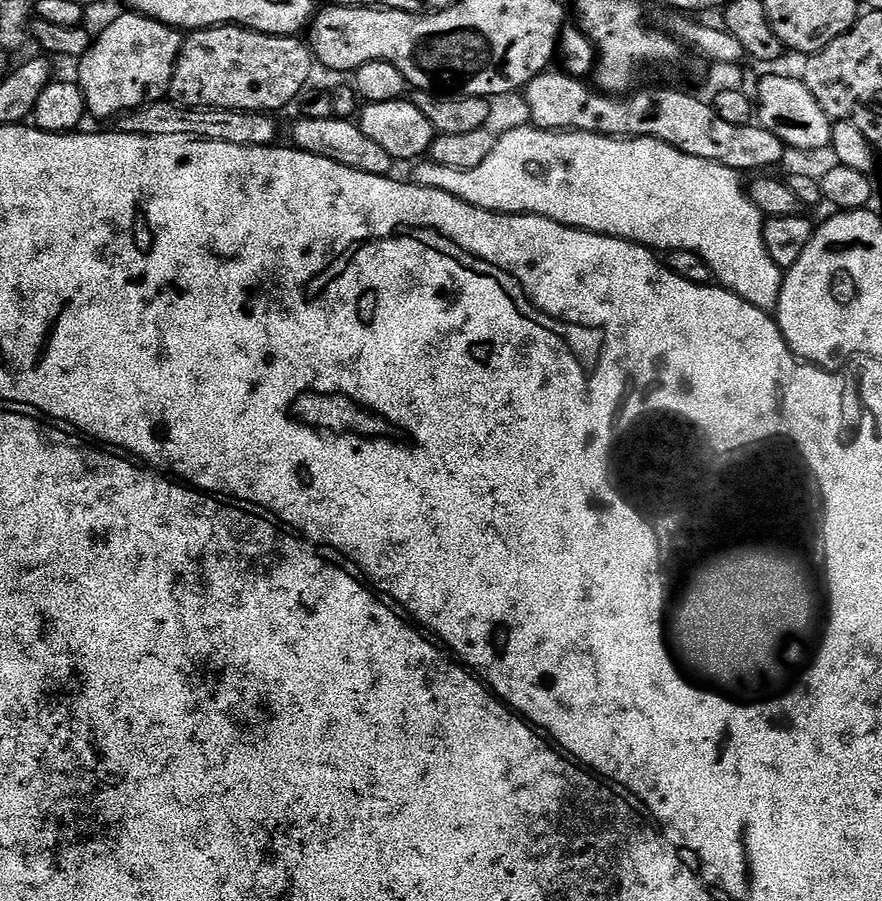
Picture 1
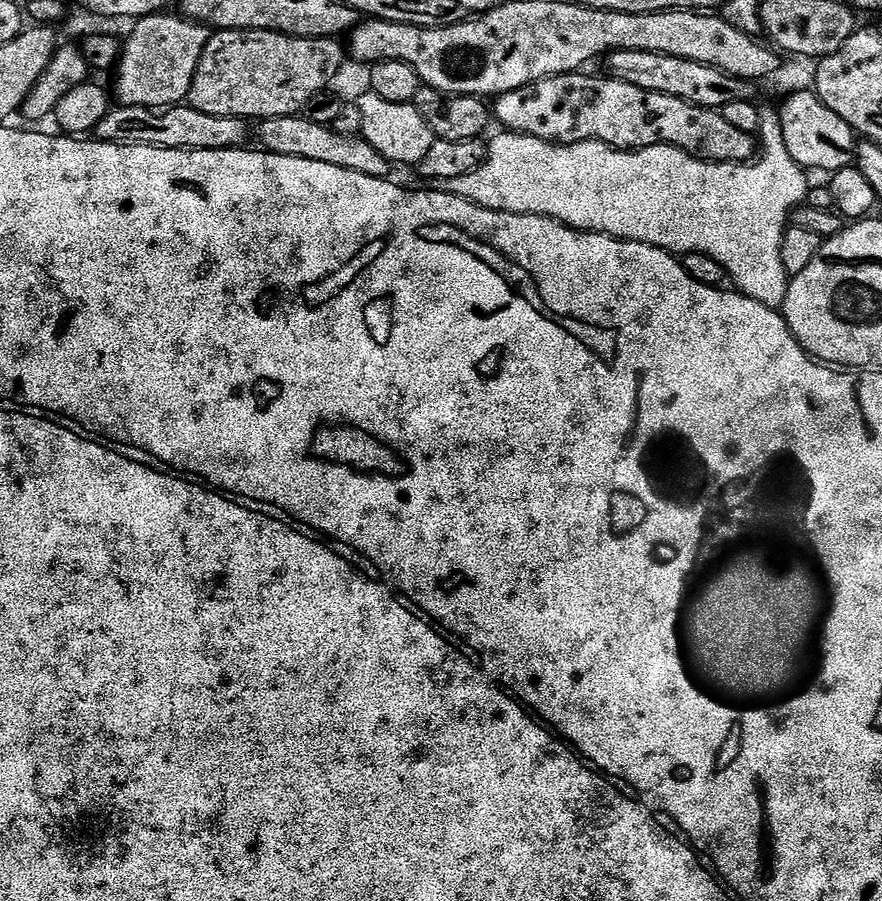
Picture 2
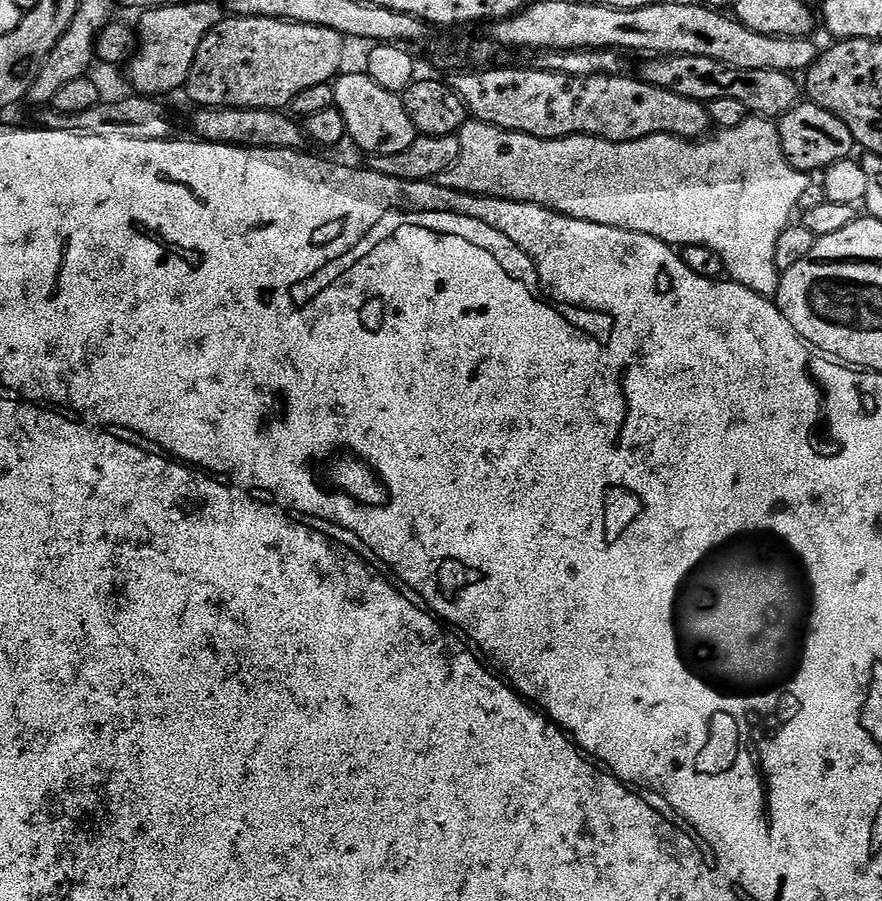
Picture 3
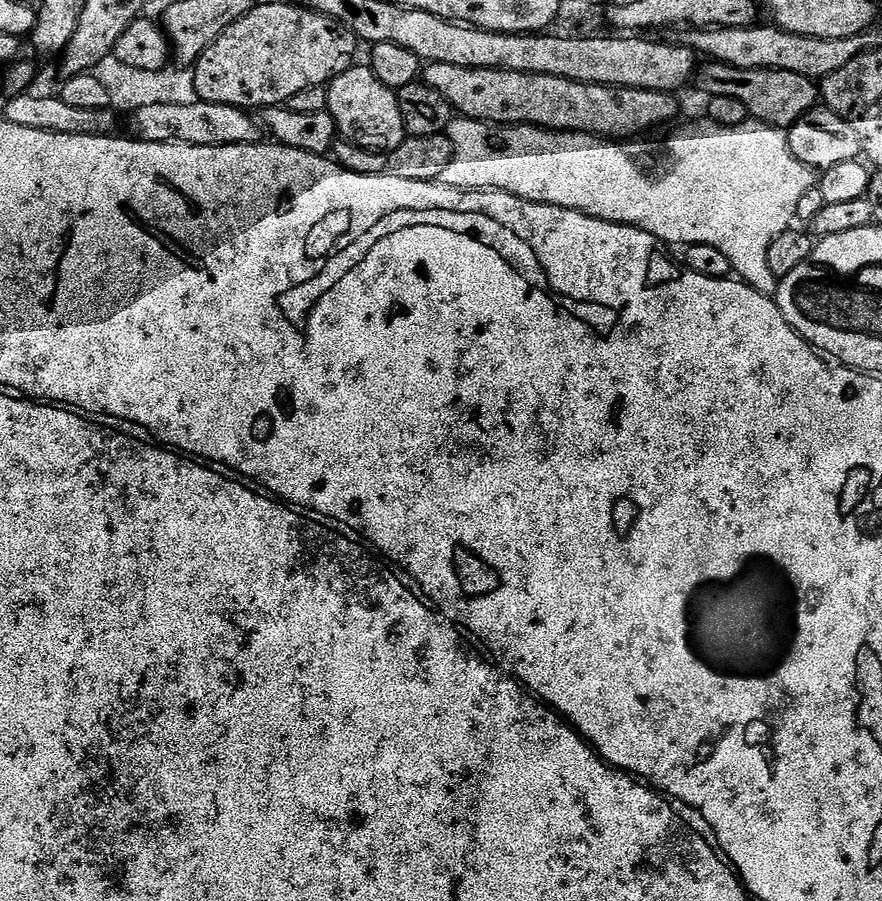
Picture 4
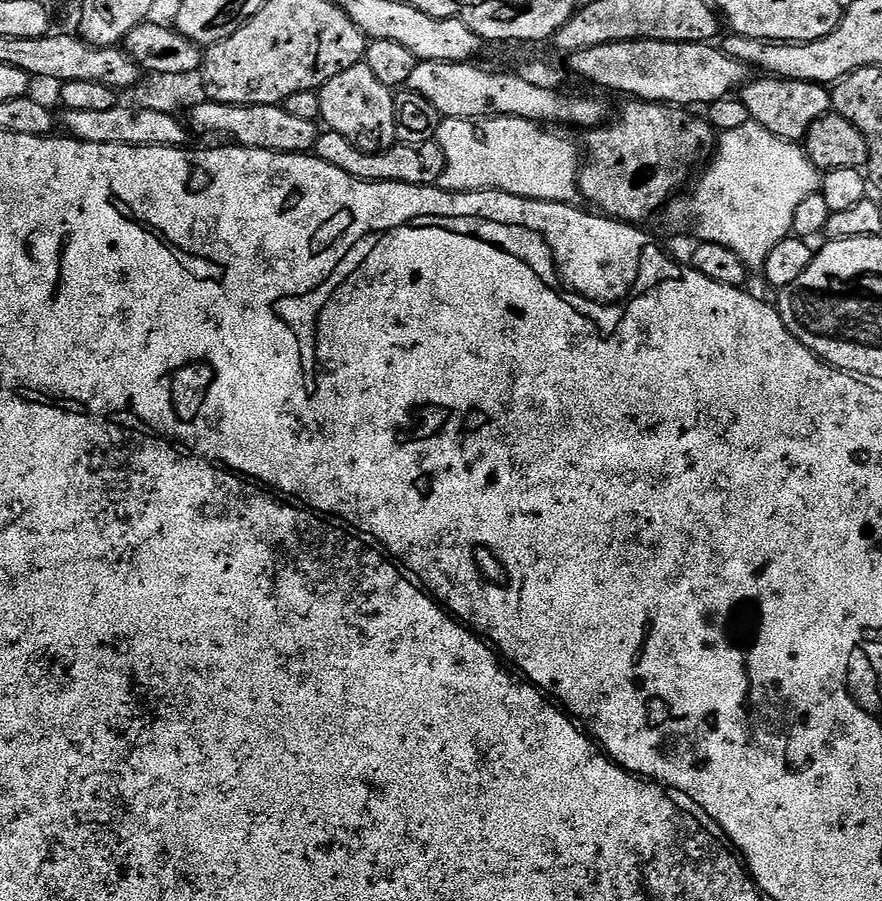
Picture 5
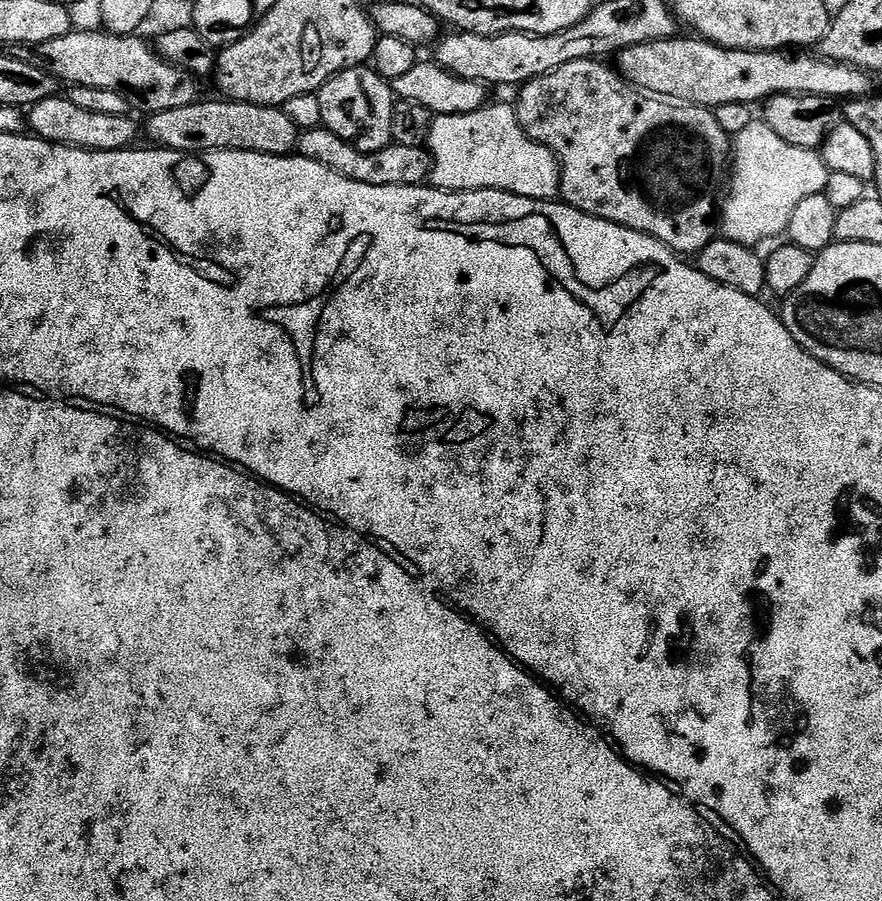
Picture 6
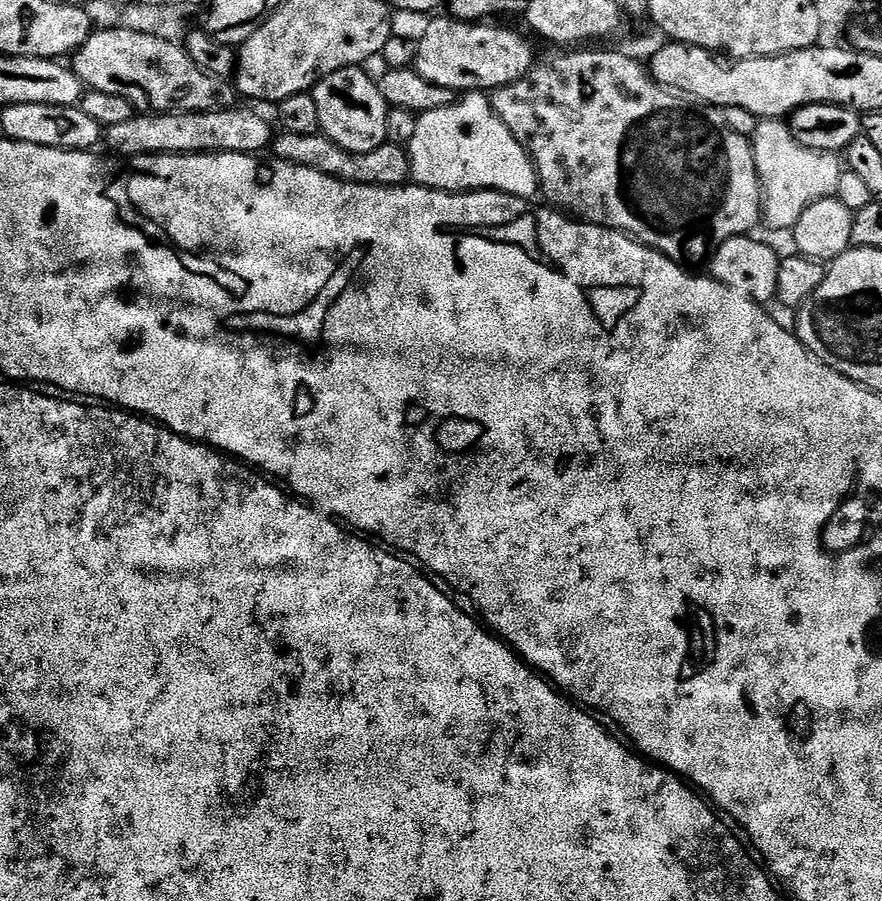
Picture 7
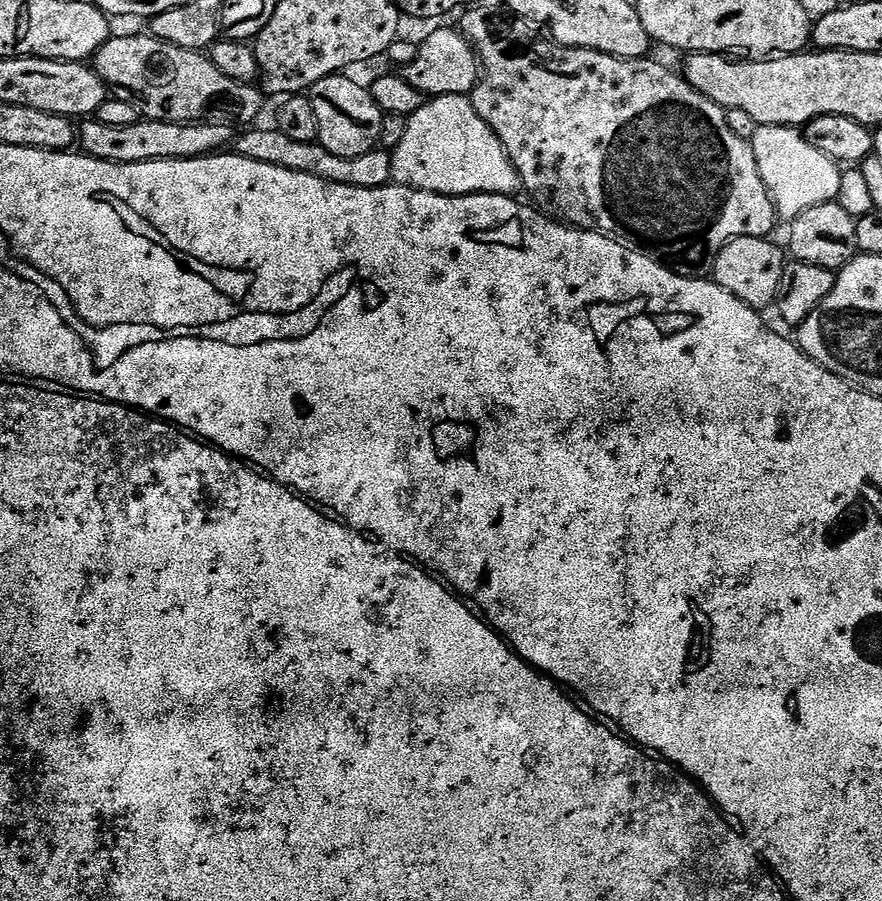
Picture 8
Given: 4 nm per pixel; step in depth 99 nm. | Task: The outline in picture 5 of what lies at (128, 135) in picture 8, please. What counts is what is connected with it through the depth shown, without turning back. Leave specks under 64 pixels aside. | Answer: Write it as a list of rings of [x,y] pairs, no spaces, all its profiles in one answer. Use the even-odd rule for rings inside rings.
[[[207,102],[197,108],[193,108],[190,112],[190,117],[192,117],[190,128],[193,133],[208,132],[211,128],[217,128],[218,131],[225,132],[232,139],[229,141],[235,142],[242,148],[257,148],[258,150],[281,152],[282,154],[308,154],[316,147],[317,121],[298,118],[297,115],[288,113],[279,104],[214,104]]]

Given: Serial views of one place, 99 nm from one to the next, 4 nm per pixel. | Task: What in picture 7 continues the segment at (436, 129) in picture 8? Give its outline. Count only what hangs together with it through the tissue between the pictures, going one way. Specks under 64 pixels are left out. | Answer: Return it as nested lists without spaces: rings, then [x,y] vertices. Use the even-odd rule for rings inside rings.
[[[470,92],[461,95],[459,99],[447,104],[445,108],[419,113],[414,126],[414,138],[410,138],[406,147],[412,167],[411,179],[419,187],[435,188],[438,192],[491,190],[505,192],[508,196],[525,198],[537,195],[538,181],[532,157],[518,142],[518,138],[514,138],[514,134],[510,134],[506,122],[502,122],[502,118],[498,118],[498,114],[492,108],[491,99],[485,93]]]

